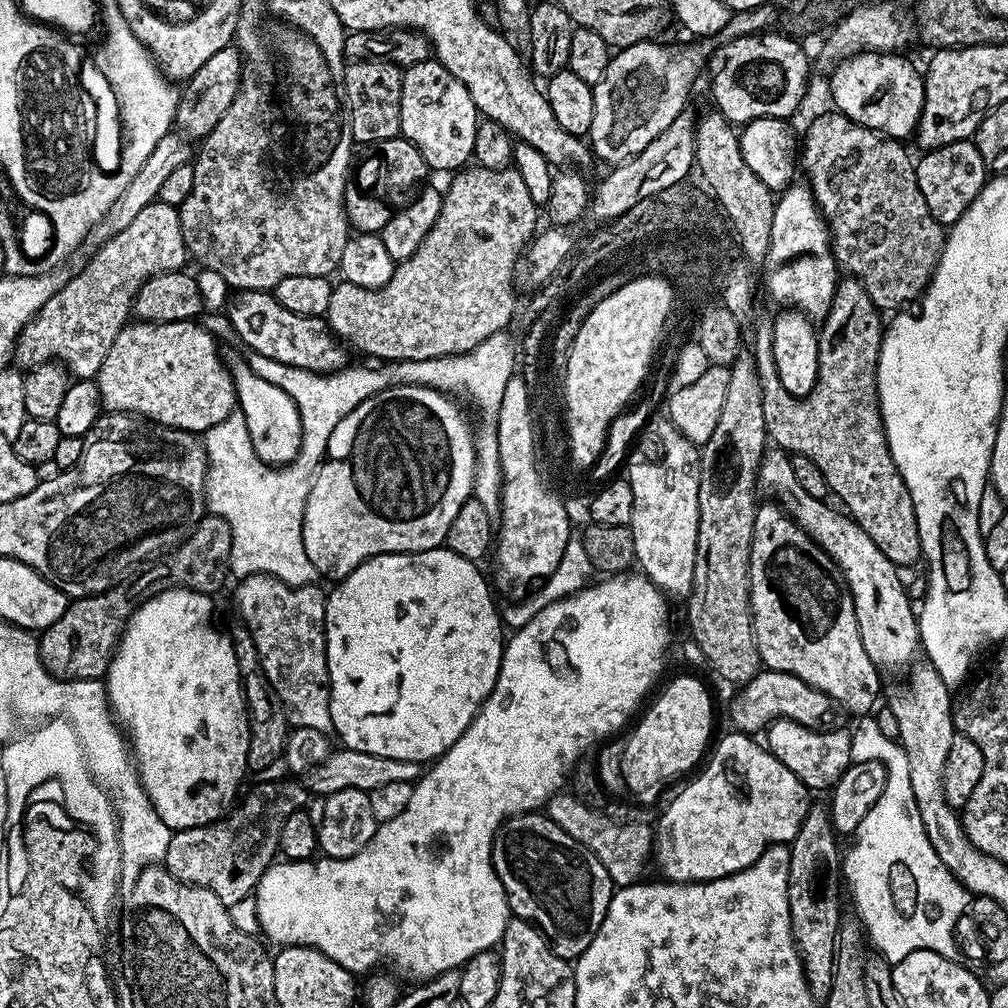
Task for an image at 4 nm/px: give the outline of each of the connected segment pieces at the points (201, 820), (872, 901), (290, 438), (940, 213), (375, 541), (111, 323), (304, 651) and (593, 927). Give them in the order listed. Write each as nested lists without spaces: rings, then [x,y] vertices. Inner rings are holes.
[[[171,588],[150,598],[145,604],[139,605],[133,611],[132,617],[128,619],[128,625],[124,627],[106,677],[108,702],[112,715],[130,741],[136,771],[140,773],[140,785],[150,798],[158,818],[173,830],[206,826],[220,819],[233,807],[237,799],[236,791],[240,788],[240,779],[248,772],[248,710],[244,703],[244,686],[240,682],[240,667],[236,661],[231,635],[224,633],[223,636],[212,625],[212,600],[213,597],[206,592],[195,592],[189,588]]]
[[[864,714],[859,717],[860,720],[854,727],[852,732],[852,759],[855,763],[870,762],[877,760],[884,764],[884,769],[888,777],[886,778],[886,790],[882,790],[882,798],[878,798],[878,802],[874,802],[874,806],[866,814],[866,818],[860,820],[860,825],[854,830],[856,836],[856,845],[852,849],[847,849],[846,855],[842,860],[842,876],[846,881],[846,888],[852,891],[852,900],[856,903],[855,915],[858,917],[865,933],[870,939],[871,945],[876,948],[881,957],[887,960],[889,964],[894,965],[902,962],[902,958],[906,958],[906,954],[914,954],[914,950],[934,950],[938,954],[942,954],[951,960],[957,959],[956,953],[956,923],[960,920],[960,915],[967,913],[970,908],[970,893],[964,885],[959,884],[954,878],[954,874],[950,874],[948,867],[941,862],[938,854],[934,850],[934,846],[930,844],[930,838],[924,829],[922,818],[918,814],[918,802],[914,802],[914,790],[910,786],[910,758],[906,758],[906,750],[895,740],[886,738],[886,734],[882,734],[882,729],[878,727],[875,715]]]
[[[247,359],[227,361],[228,370],[232,373],[232,382],[236,385],[238,411],[246,418],[246,430],[254,446],[257,458],[264,464],[283,466],[289,464],[298,454],[302,442],[302,422],[298,406],[274,382],[266,382],[249,366]]]
[[[959,140],[925,151],[923,155],[916,160],[918,190],[922,190],[922,198],[926,198],[926,206],[930,206],[930,214],[937,222],[945,226],[956,224],[984,189],[986,165],[982,154],[972,140]]]
[[[397,384],[366,398],[366,402],[350,410],[350,414],[346,414],[346,418],[342,418],[342,422],[334,426],[334,434],[330,434],[328,443],[327,459],[316,474],[316,481],[310,490],[310,498],[306,502],[302,518],[302,542],[306,546],[306,558],[314,562],[321,577],[329,576],[332,582],[339,582],[362,562],[375,556],[384,556],[388,552],[421,552],[444,544],[446,534],[450,530],[450,522],[454,522],[458,510],[462,510],[462,502],[466,502],[473,495],[472,483],[476,470],[474,432],[473,429],[468,429],[468,424],[455,402],[457,403],[451,395],[438,392],[435,388],[425,388],[422,384]]]
[[[159,200],[150,202],[126,229],[111,236],[93,252],[90,260],[69,277],[62,290],[54,294],[20,332],[13,347],[17,367],[58,361],[77,380],[95,379],[114,339],[131,317],[139,288],[154,275],[181,271],[188,262],[179,209]]]
[[[245,576],[236,588],[239,623],[247,628],[260,659],[260,669],[279,694],[291,719],[301,728],[331,733],[330,690],[326,662],[326,592],[315,583],[295,588],[273,576]]]
[[[539,811],[522,812],[518,816],[509,816],[498,831],[496,831],[496,840],[492,843],[492,865],[498,874],[498,878],[504,887],[504,893],[508,896],[508,910],[515,919],[530,922],[534,927],[542,933],[548,940],[548,945],[554,950],[554,954],[558,954],[564,960],[575,962],[586,950],[586,946],[590,946],[590,942],[594,942],[594,934],[598,934],[598,926],[602,926],[602,918],[606,918],[606,910],[612,901],[612,893],[614,885],[610,874],[606,874],[606,866],[602,866],[602,862],[595,856],[586,846],[579,844],[574,838],[570,838],[570,834],[566,834],[566,830],[562,830],[562,826],[558,826],[547,814],[541,814]]]

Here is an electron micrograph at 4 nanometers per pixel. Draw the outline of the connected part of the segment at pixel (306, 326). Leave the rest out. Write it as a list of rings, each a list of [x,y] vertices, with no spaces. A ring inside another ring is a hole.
[[[259,288],[237,291],[228,300],[226,313],[233,324],[235,339],[241,340],[249,353],[257,352],[266,358],[311,372],[339,372],[349,363],[344,353],[345,345],[332,335],[321,317],[290,314],[290,310],[277,302],[271,291]]]

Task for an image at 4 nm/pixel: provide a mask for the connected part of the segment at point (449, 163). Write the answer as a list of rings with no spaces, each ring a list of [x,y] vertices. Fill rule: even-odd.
[[[435,59],[418,62],[418,66],[403,69],[402,114],[400,135],[405,136],[426,158],[433,173],[455,173],[473,159],[474,134],[478,113],[466,86],[454,78]]]

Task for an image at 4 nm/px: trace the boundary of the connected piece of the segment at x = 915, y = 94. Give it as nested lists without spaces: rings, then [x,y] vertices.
[[[859,52],[841,60],[831,72],[835,111],[893,140],[904,142],[915,133],[924,110],[924,77],[904,54]]]

